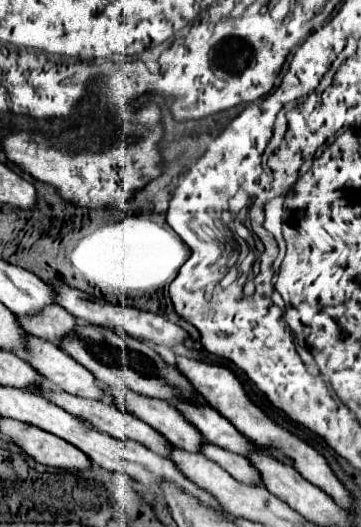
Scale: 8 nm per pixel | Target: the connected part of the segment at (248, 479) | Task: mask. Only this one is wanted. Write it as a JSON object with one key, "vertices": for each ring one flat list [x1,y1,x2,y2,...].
{"vertices":[[211,443,203,445,203,455,215,463,219,463,219,467,223,467,233,479,251,485,251,487,263,487,263,479,259,479,259,471,255,471,255,467,251,467,249,459,243,459,241,455,235,455,231,451,223,451,221,447,215,447]]}

